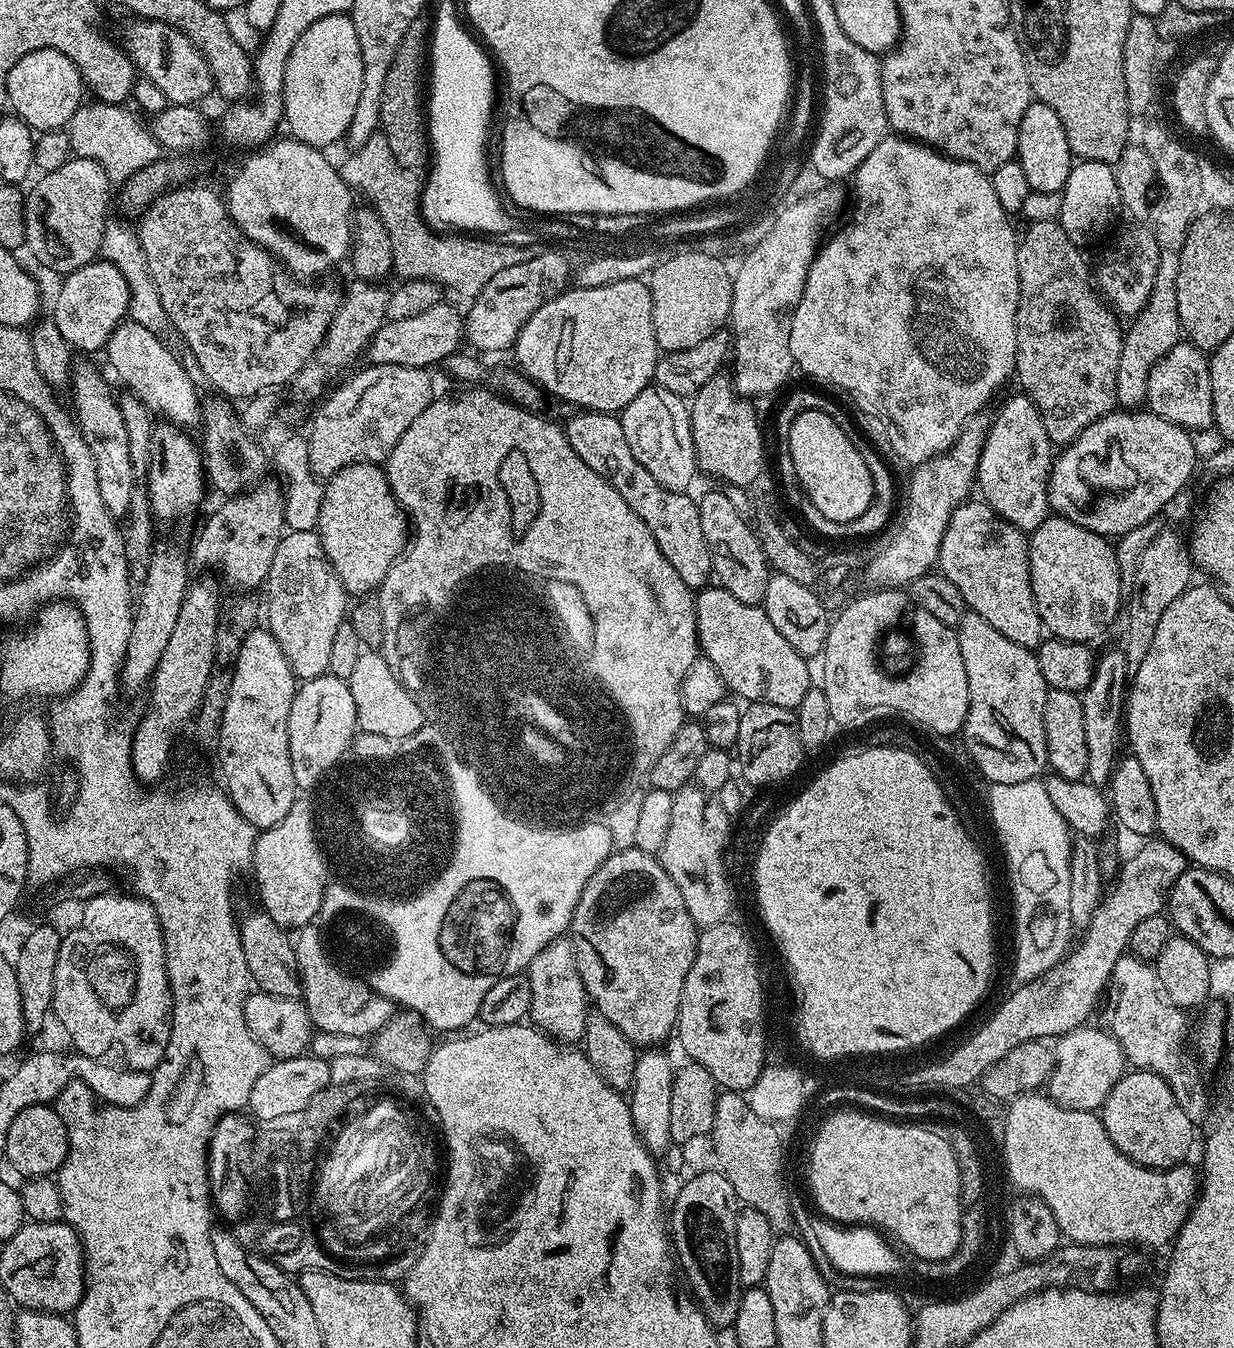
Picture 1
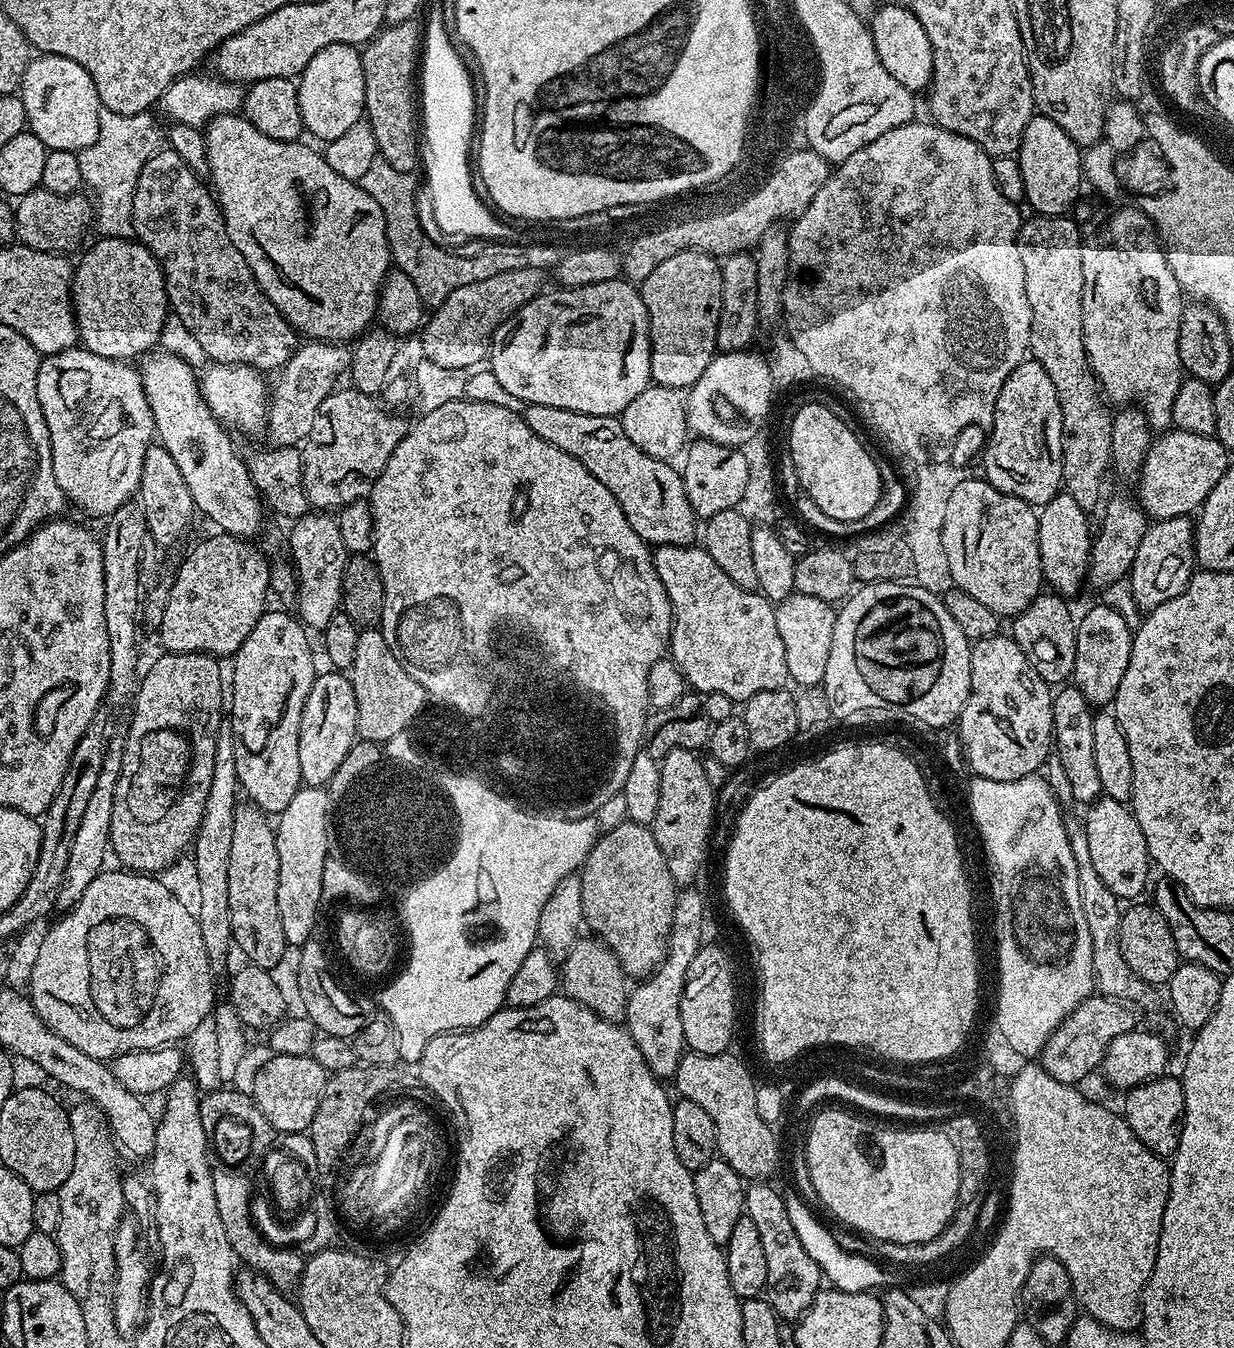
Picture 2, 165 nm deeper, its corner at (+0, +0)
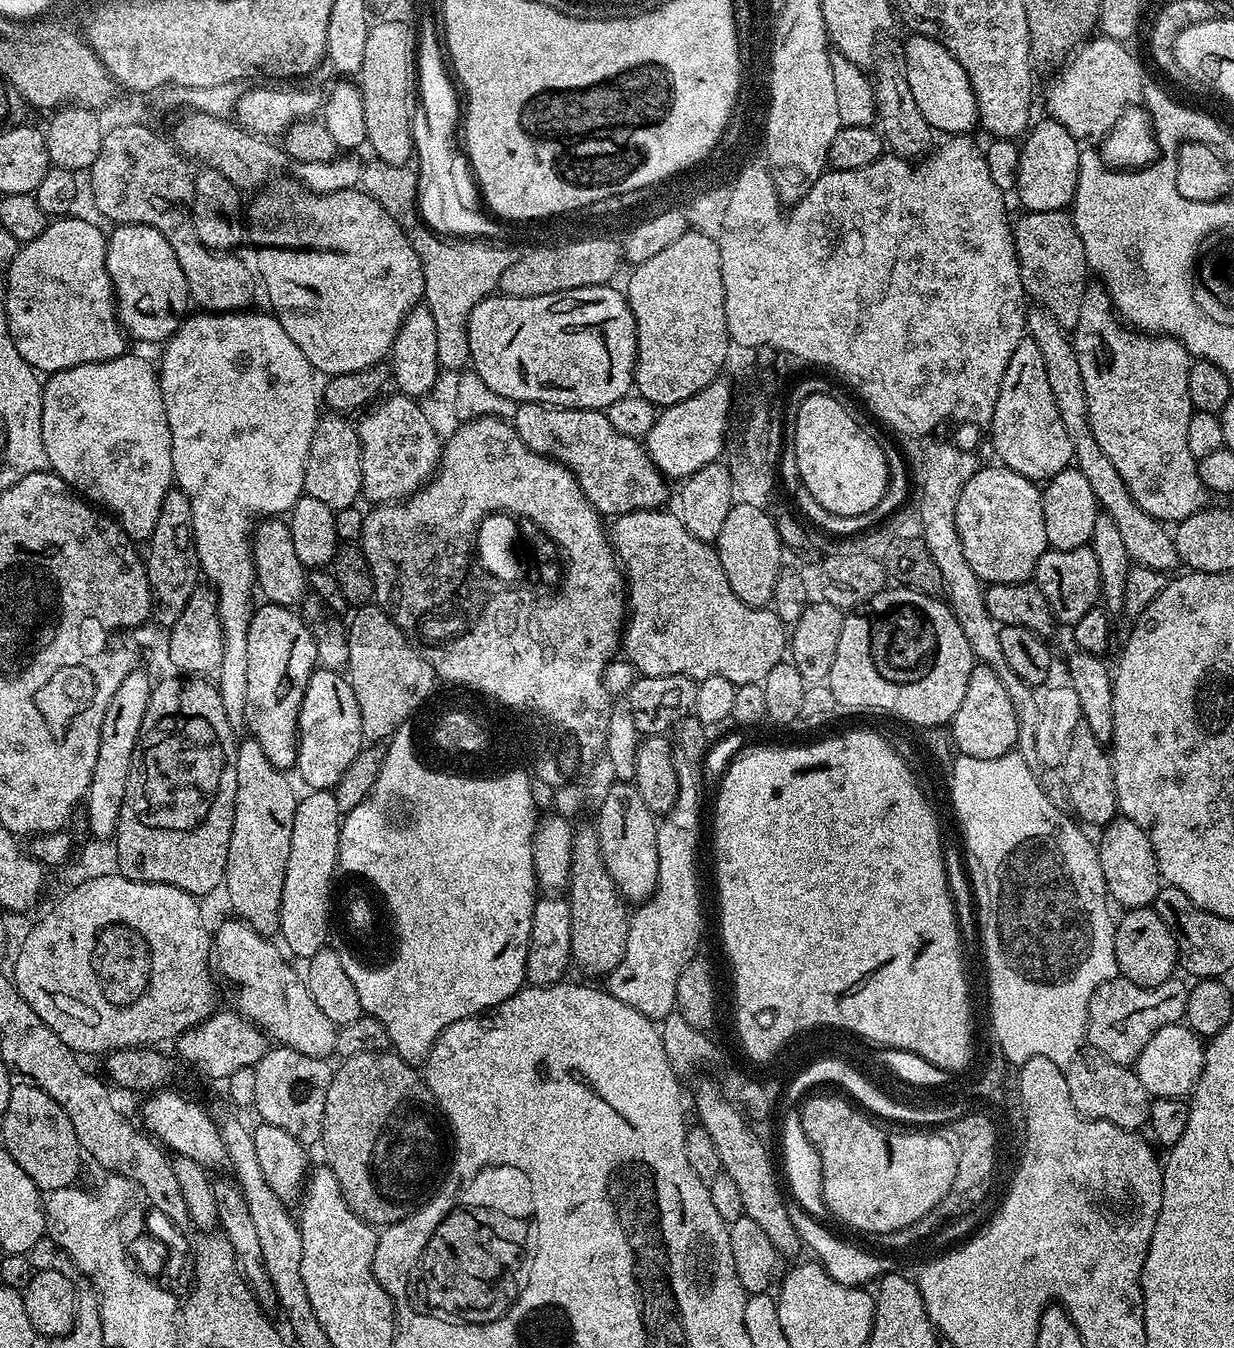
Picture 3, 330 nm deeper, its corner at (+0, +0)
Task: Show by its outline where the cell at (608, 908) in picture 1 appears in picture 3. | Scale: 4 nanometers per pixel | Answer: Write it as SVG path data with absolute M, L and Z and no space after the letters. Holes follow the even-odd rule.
M617 782L606 798L598 805L600 813L596 816L594 827L598 834L598 842L602 850L602 860L606 862L606 870L610 874L610 878L616 884L617 890L625 901L643 902L652 896L652 891L656 888L658 882L658 827L657 813L650 810L650 806L646 806L646 802L642 802L642 794L638 794L635 783Z

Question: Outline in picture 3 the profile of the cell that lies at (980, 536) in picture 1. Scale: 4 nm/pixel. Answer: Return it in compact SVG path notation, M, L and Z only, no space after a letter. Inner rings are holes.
M1003 466L995 467L977 467L970 482L962 486L956 511L956 531L960 534L962 554L966 554L966 562L970 562L970 570L978 574L981 582L985 585L1023 584L1033 579L1038 558L1043 552L1049 551L1046 522L1042 514L1044 497L1037 481L1027 480L1022 474Z

